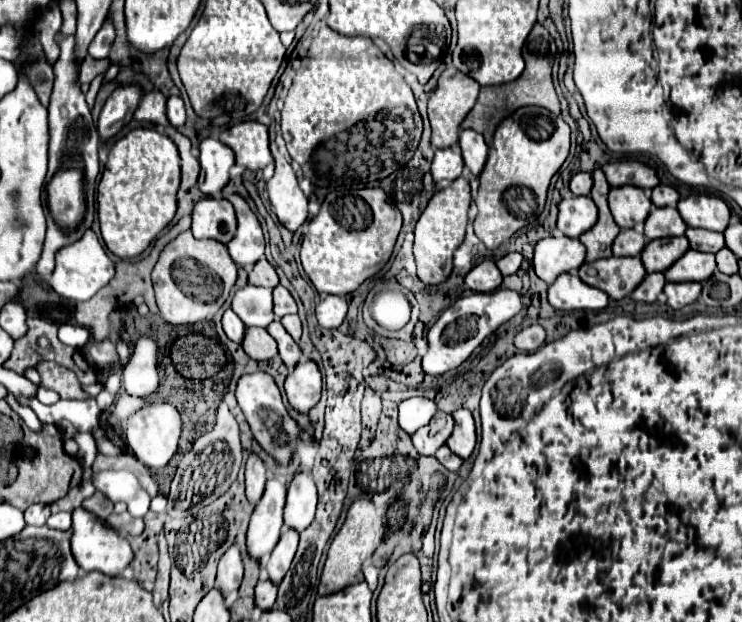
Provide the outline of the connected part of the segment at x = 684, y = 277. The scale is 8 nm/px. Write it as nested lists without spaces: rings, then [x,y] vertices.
[[[689,249],[669,269],[663,271],[667,281],[707,281],[715,271],[715,255]]]

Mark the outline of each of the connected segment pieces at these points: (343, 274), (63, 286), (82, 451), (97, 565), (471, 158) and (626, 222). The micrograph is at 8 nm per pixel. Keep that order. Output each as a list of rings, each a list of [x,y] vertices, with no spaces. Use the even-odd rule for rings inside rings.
[[[381,187],[331,191],[327,193],[319,215],[315,215],[301,243],[301,263],[319,293],[353,293],[367,277],[375,275],[389,261],[397,235],[401,231],[401,213]]]
[[[85,231],[85,235],[79,241],[63,247],[57,253],[57,267],[55,267],[55,273],[51,275],[51,287],[65,299],[87,301],[99,289],[103,289],[113,277],[115,277],[115,263],[101,247],[97,235],[93,231]]]
[[[75,433],[73,435],[73,441],[79,445],[79,453],[77,453],[77,459],[81,461],[81,465],[85,469],[89,469],[93,465],[93,459],[95,459],[95,453],[97,453],[97,447],[95,447],[95,439],[91,433]]]
[[[83,507],[73,511],[71,551],[73,551],[73,557],[81,569],[101,571],[105,575],[119,575],[129,565],[129,561],[133,559],[133,551],[129,547],[129,543],[123,537],[119,537],[107,523],[89,515],[89,511],[85,511]]]
[[[463,129],[459,135],[459,147],[463,153],[465,167],[473,175],[479,175],[487,161],[487,145],[483,141],[483,135],[477,131],[471,131],[471,129]]]
[[[621,185],[611,187],[609,191],[609,209],[615,217],[615,223],[621,229],[641,227],[641,223],[649,215],[651,201],[645,197],[641,187],[635,185]]]

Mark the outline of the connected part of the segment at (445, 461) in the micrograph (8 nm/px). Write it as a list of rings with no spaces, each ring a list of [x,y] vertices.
[[[445,445],[435,453],[435,457],[439,459],[439,463],[443,465],[443,467],[447,467],[449,471],[457,471],[459,467],[461,467],[461,463],[463,463],[463,459],[461,457],[457,457],[455,453],[451,453]]]

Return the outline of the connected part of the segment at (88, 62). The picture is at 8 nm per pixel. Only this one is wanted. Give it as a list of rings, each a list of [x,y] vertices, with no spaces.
[[[87,57],[85,59],[85,65],[81,65],[81,83],[91,83],[95,77],[103,75],[107,69],[109,69],[111,61],[109,59],[93,59],[93,57]]]

